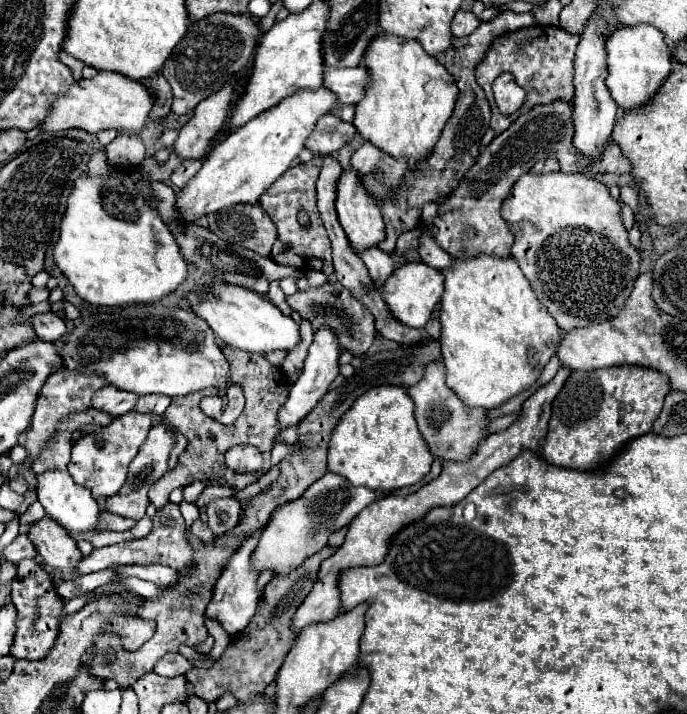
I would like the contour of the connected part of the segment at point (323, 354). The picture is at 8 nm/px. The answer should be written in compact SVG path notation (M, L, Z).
M321 329L315 333L315 339L313 339L313 345L309 347L309 355L305 359L305 369L301 373L301 377L297 379L297 383L293 383L291 391L289 391L289 397L287 397L287 403L281 407L279 411L279 427L281 429L289 429L293 425L297 425L315 405L317 401L325 395L325 391L329 389L329 385L335 381L335 377L339 375L339 345L337 345L337 337L333 335L331 329Z

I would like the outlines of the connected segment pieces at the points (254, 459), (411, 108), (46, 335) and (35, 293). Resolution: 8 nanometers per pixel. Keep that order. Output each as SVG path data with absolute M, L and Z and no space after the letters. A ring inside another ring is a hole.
M237 445L225 453L227 467L238 473L257 473L263 467L263 455L251 445Z
M397 35L373 37L363 65L369 69L369 85L365 87L365 97L355 105L353 125L357 133L393 157L427 157L457 101L459 91L449 71L427 55L421 43Z
M53 311L37 313L31 321L33 321L33 329L41 341L57 341L59 337L63 337L67 333L65 319L61 319Z
M31 287L29 289L29 293L27 293L27 297L29 297L29 305L39 305L39 303L45 303L47 301L47 297L49 297L49 289L35 289L35 287Z

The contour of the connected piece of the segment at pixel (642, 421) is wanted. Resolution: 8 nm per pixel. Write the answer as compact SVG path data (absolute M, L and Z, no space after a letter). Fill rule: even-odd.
M619 365L619 367L603 367L593 371L573 371L553 401L553 415L551 415L549 433L543 445L543 457L549 463L557 467L567 467L567 469L603 467L625 443L651 431L653 421L661 413L663 399L669 391L671 391L671 385L667 375L653 371L649 367Z

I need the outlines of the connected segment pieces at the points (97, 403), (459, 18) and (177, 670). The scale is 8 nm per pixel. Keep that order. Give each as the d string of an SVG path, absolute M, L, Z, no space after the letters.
M107 385L105 389L99 389L95 393L91 407L117 417L117 415L131 411L135 407L135 401L137 401L135 393L125 393L125 391L119 391L119 389Z
M457 11L453 21L451 21L451 33L453 37L465 37L469 33L473 33L473 29L477 29L479 19L469 13L469 11Z
M167 653L165 657L161 657L161 661L157 661L157 665L153 667L153 671L161 677L177 677L177 675L185 675L193 665L179 653Z

